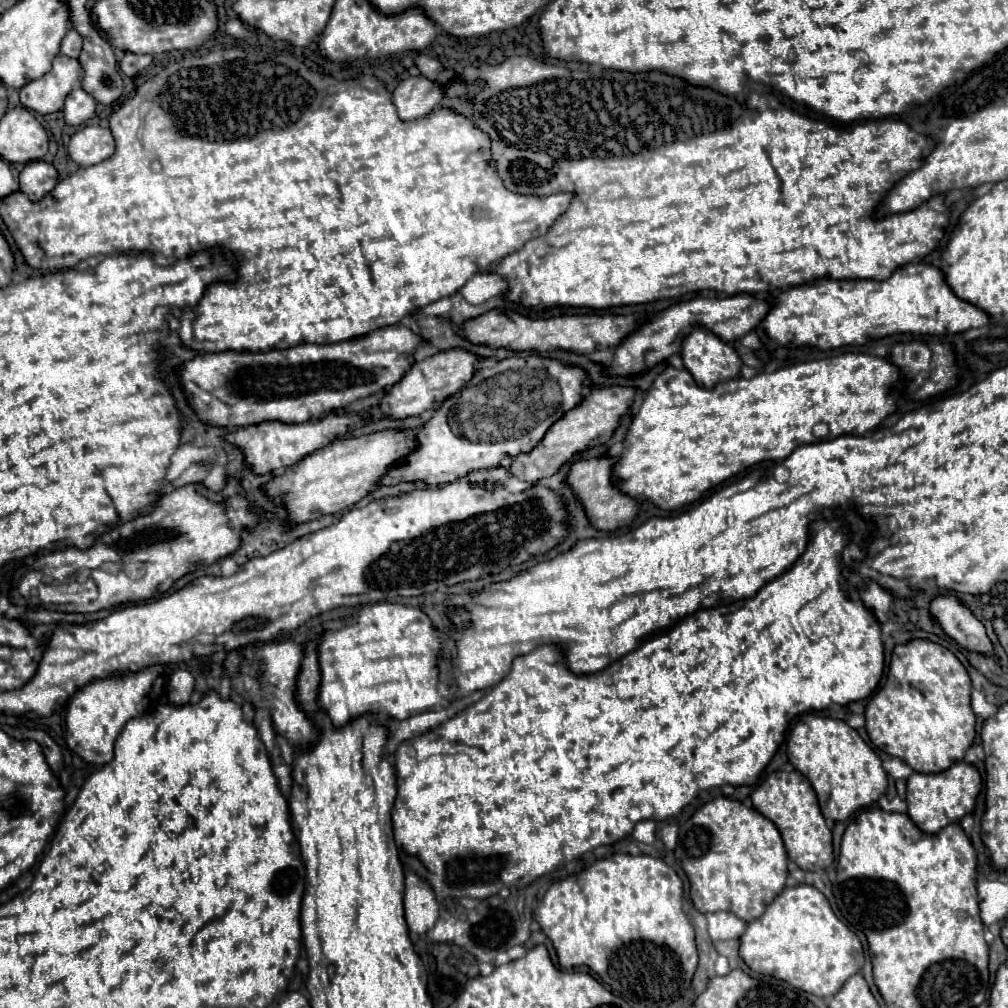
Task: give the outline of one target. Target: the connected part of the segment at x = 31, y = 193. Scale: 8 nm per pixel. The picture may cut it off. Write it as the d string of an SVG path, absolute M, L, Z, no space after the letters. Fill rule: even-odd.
M36 160L28 162L20 172L20 192L24 192L32 202L40 200L58 182L58 172L52 164Z

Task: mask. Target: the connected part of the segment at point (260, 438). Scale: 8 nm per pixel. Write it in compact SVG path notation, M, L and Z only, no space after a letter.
M328 414L324 418L310 420L310 422L304 422L304 424L262 422L262 424L256 424L256 426L246 426L246 428L238 428L234 432L228 432L224 436L224 440L230 442L234 448L240 448L242 454L244 454L244 464L254 474L262 476L262 474L268 474L268 472L274 472L274 470L282 470L282 468L288 468L288 466L296 464L304 456L312 454L314 450L326 446L328 442L332 442L334 438L344 434L346 428L360 426L362 418L364 416L358 416L358 414L342 414L342 416Z

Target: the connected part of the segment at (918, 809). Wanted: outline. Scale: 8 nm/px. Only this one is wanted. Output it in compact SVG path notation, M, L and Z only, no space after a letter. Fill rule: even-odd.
M956 762L954 766L938 774L914 772L908 778L908 796L906 796L908 816L922 832L934 834L944 826L952 822L960 822L966 814L970 814L976 806L976 798L980 790L982 790L982 776L976 770L976 766L968 762Z

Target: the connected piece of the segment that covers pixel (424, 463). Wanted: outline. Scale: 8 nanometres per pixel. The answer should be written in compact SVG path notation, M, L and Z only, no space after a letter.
M540 356L500 360L494 366L476 370L472 380L460 392L446 398L430 420L416 430L416 448L404 462L388 468L378 484L424 482L428 486L438 486L456 482L468 472L504 464L522 452L530 452L564 412L580 404L584 378L586 374L582 368L568 368L558 360Z

